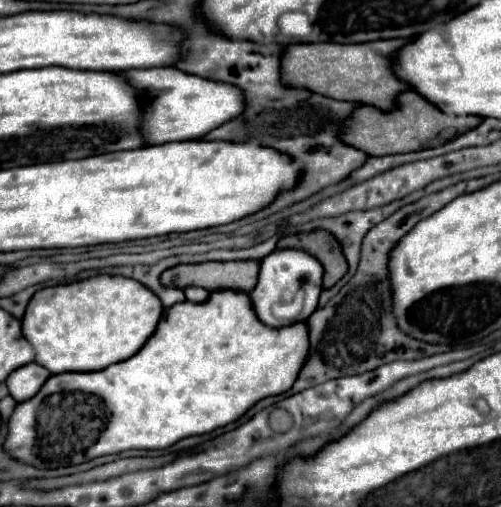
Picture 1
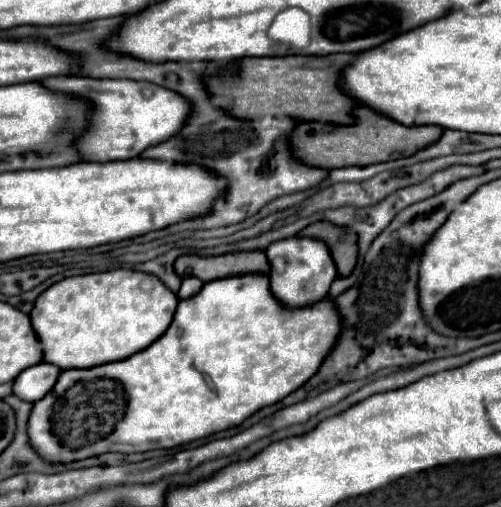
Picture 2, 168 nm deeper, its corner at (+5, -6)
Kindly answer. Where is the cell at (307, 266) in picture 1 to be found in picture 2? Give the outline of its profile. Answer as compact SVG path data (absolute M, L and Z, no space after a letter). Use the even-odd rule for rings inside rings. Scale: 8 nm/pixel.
M290 237L272 243L266 249L270 263L270 291L288 309L300 309L322 301L328 293L328 287L336 279L336 267L332 263L330 251L322 241Z

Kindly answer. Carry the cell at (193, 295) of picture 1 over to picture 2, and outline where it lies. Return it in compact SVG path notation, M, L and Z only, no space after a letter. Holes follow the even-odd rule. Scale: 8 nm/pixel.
M184 279L182 281L182 287L180 287L180 291L178 291L178 299L188 299L188 297L192 297L192 295L196 295L200 289L202 289L202 281L198 281L198 279Z

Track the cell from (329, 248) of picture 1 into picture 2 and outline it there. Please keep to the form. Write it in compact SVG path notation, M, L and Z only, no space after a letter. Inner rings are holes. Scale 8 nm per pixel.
M320 221L314 223L310 227L306 227L304 231L298 233L298 237L310 237L310 239L320 239L328 245L328 249L332 251L332 259L336 263L336 271L338 277L348 277L356 265L356 235L352 231L334 227L332 223Z

